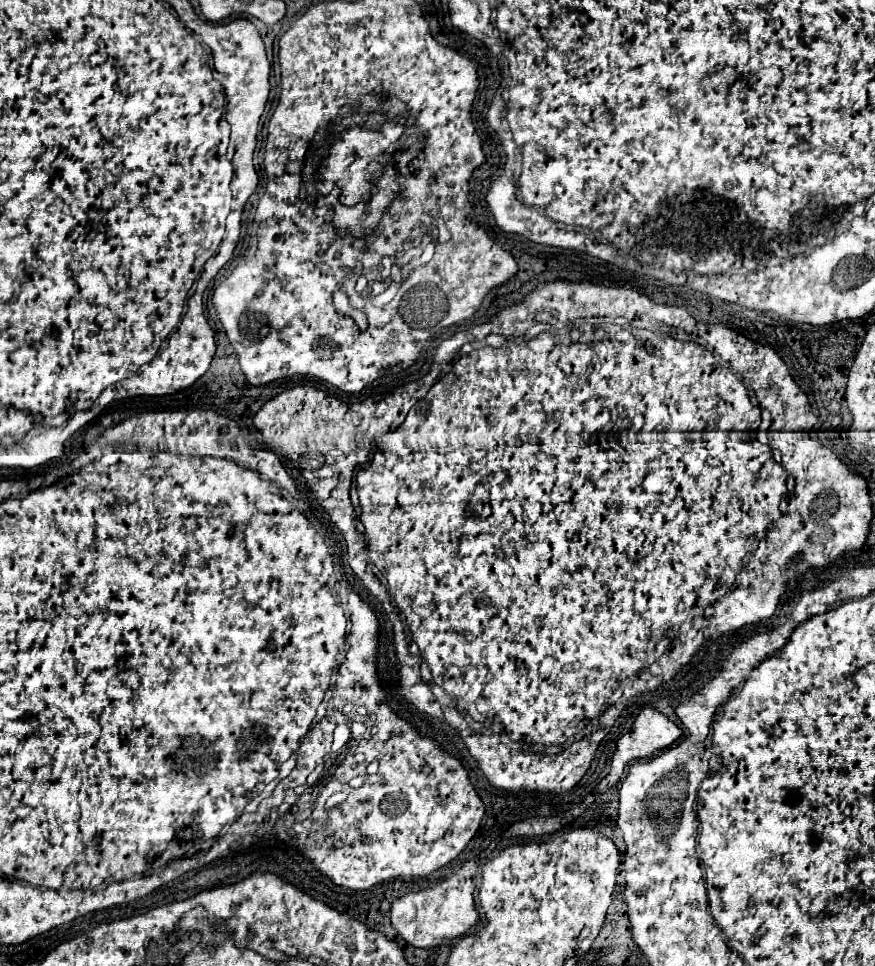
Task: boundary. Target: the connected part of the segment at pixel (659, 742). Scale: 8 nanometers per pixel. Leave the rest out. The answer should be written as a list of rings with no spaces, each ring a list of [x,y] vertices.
[[[650,707],[642,709],[640,715],[636,717],[634,725],[632,725],[632,731],[618,741],[616,753],[614,753],[614,757],[612,757],[612,769],[610,769],[610,773],[599,782],[598,793],[604,793],[604,791],[608,791],[612,785],[616,785],[616,781],[622,777],[622,773],[624,773],[624,769],[630,765],[630,761],[650,757],[650,755],[654,755],[654,753],[658,753],[658,751],[662,751],[662,749],[674,745],[680,737],[682,737],[682,729],[680,729],[676,723],[672,723],[666,715],[662,715],[660,711],[650,709]]]

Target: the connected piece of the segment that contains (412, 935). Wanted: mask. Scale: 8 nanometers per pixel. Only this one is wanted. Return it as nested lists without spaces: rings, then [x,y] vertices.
[[[470,861],[454,877],[450,877],[430,889],[424,889],[418,893],[408,893],[408,895],[400,897],[390,909],[392,925],[400,933],[400,937],[408,945],[414,945],[414,947],[438,947],[438,945],[444,945],[446,941],[460,939],[470,929],[474,929],[480,923],[480,915],[476,911],[474,895],[472,895],[476,869],[478,869],[478,863]]]

